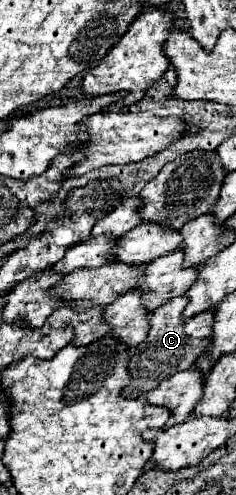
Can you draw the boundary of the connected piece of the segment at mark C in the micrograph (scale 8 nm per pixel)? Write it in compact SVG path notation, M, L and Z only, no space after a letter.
M183 294L183 296L171 298L169 302L165 302L165 306L159 306L151 314L151 320L149 320L151 330L149 330L145 342L141 342L141 346L131 350L129 372L133 376L133 382L129 384L129 388L123 390L125 396L143 398L149 390L157 388L161 384L161 380L167 378L169 374L175 374L177 370L187 370L189 366L193 366L193 362L197 362L197 358L205 354L207 346L211 346L215 310L203 310L201 314L195 314L193 318L185 320L183 310L187 304L189 304L189 298L187 298L187 294Z

